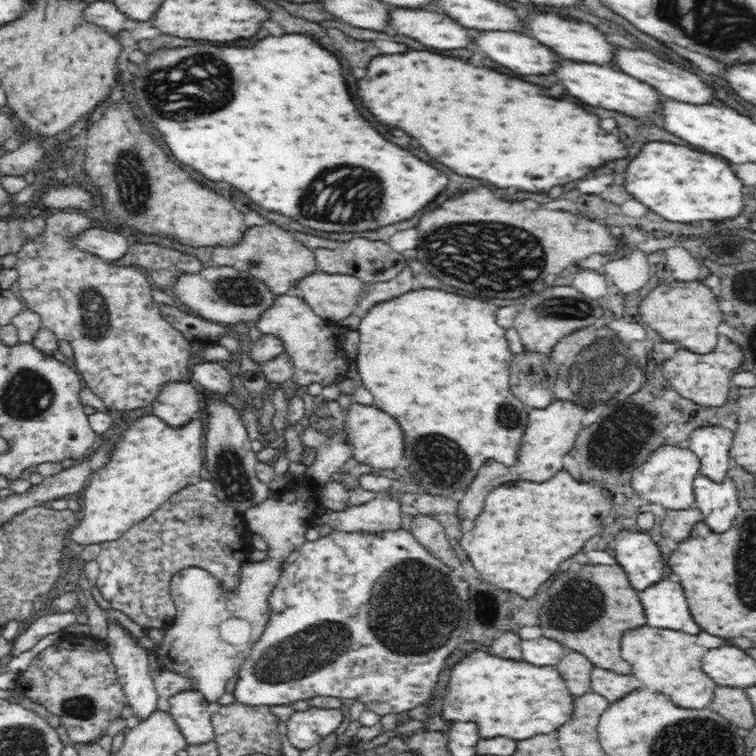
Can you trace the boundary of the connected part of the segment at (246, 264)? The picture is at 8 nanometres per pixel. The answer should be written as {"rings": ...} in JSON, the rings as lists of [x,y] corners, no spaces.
{"rings":[[[252,222],[244,236],[243,243],[234,248],[215,248],[211,259],[214,267],[235,268],[248,273],[265,282],[277,295],[290,295],[308,276],[322,272],[318,268],[316,253],[298,240],[294,240],[288,232],[280,230],[274,224],[256,224]]]}

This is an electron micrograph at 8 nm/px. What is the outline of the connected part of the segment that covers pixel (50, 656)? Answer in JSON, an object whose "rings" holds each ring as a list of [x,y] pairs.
{"rings":[[[72,636],[70,640],[38,651],[28,669],[19,676],[17,688],[58,716],[75,743],[98,741],[106,733],[108,723],[116,720],[127,705],[109,652],[104,644],[92,638]]]}

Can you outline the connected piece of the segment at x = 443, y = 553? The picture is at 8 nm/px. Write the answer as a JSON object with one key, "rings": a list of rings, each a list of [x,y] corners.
{"rings":[[[419,515],[412,518],[412,534],[428,547],[434,555],[440,557],[448,566],[460,564],[454,548],[450,545],[450,540],[446,536],[446,529],[439,519],[432,516]]]}

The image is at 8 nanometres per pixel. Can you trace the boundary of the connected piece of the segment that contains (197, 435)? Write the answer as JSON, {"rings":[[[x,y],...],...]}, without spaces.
{"rings":[[[200,414],[186,424],[171,426],[158,416],[149,415],[136,421],[126,432],[125,442],[119,445],[112,465],[92,476],[85,488],[84,504],[80,512],[80,524],[69,536],[69,542],[88,546],[118,540],[124,533],[141,524],[152,512],[159,510],[179,490],[186,488],[200,476],[205,467],[204,438],[207,438],[206,418]]]}

